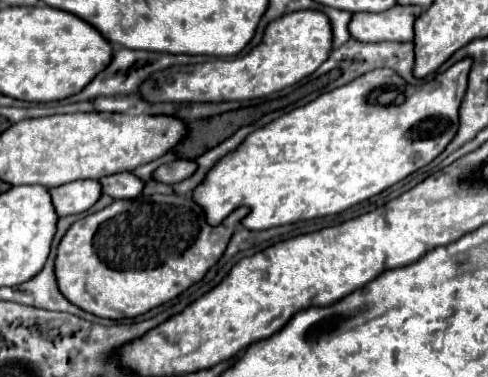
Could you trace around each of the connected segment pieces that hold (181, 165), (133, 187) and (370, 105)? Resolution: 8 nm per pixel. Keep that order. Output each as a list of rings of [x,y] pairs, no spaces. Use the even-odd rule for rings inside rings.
[[[178,159],[178,161],[172,161],[168,165],[160,165],[152,173],[152,179],[158,181],[158,183],[172,185],[172,183],[178,183],[178,181],[190,177],[194,171],[196,171],[196,163],[194,161],[182,161],[182,159]]]
[[[114,173],[100,179],[102,193],[112,199],[134,199],[142,191],[142,181],[132,173]]]
[[[462,59],[422,85],[404,83],[392,69],[360,75],[360,79],[354,79],[336,91],[328,91],[308,105],[292,109],[250,133],[208,171],[208,177],[192,191],[192,199],[202,207],[212,227],[220,225],[236,207],[248,207],[250,213],[242,219],[242,225],[250,231],[264,231],[278,225],[342,213],[402,181],[444,151],[458,129],[458,107],[466,91],[470,65],[470,59]]]

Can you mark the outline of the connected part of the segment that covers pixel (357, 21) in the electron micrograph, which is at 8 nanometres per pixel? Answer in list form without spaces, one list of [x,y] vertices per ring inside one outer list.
[[[396,5],[380,15],[354,15],[348,23],[350,37],[360,43],[378,41],[412,41],[414,21],[422,13],[420,7]]]

